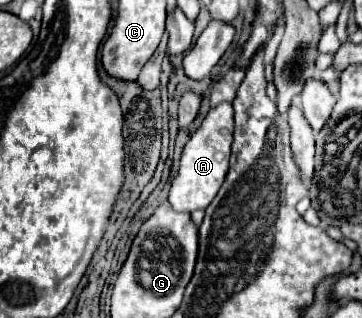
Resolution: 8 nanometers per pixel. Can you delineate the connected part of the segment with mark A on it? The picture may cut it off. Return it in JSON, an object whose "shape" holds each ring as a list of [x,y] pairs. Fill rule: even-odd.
{"shape":[[[222,102],[208,112],[200,128],[186,142],[182,160],[180,160],[180,170],[178,170],[178,176],[172,180],[170,198],[168,198],[170,206],[176,212],[206,210],[208,204],[214,200],[228,172],[232,132],[234,132],[234,108],[230,102]]]}

